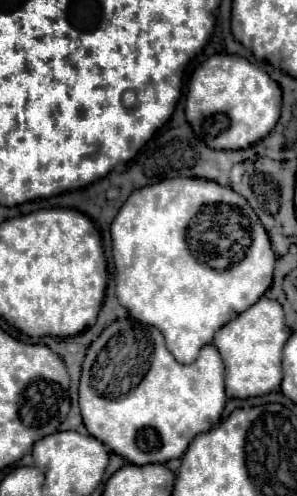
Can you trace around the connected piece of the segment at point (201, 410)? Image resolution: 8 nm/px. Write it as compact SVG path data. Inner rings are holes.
M157 327L151 331L151 339L155 339L155 359L151 359L151 371L143 375L143 383L139 383L131 395L123 395L123 399L115 399L115 403L111 403L111 399L99 399L99 395L91 395L91 387L87 387L87 367L91 367L91 359L95 359L95 351L99 351L103 343L91 343L81 365L79 407L87 431L113 453L135 465L167 463L169 459L179 459L195 435L211 431L219 423L227 401L223 383L225 367L217 347L203 347L197 361L183 365L167 351L165 339ZM143 429L153 429L157 443L145 443L141 447L137 435Z

